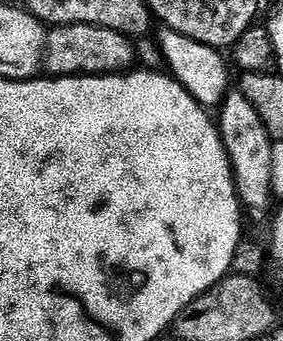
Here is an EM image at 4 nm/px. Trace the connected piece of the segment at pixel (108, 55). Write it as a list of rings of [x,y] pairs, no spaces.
[[[71,23],[69,27],[52,27],[44,41],[42,67],[52,77],[87,77],[124,73],[133,66],[132,47],[128,42],[130,42],[129,38],[118,31],[95,27],[89,23]]]

